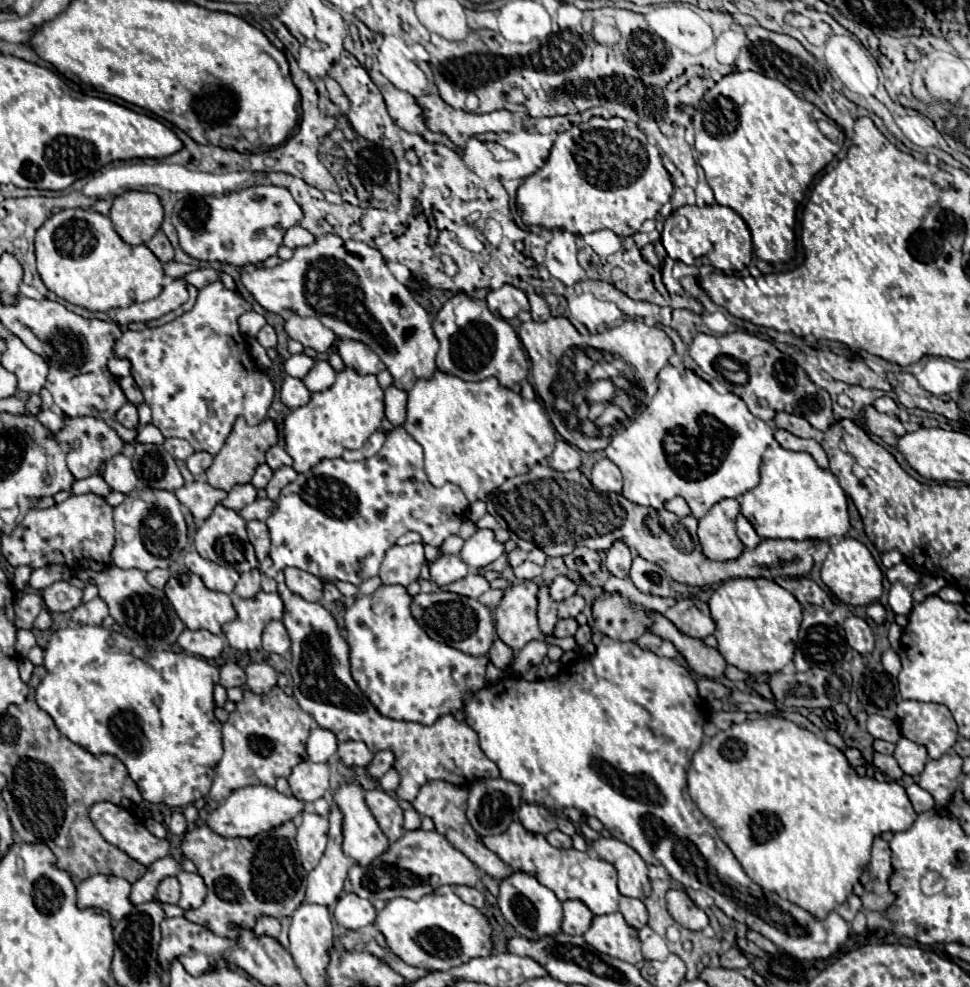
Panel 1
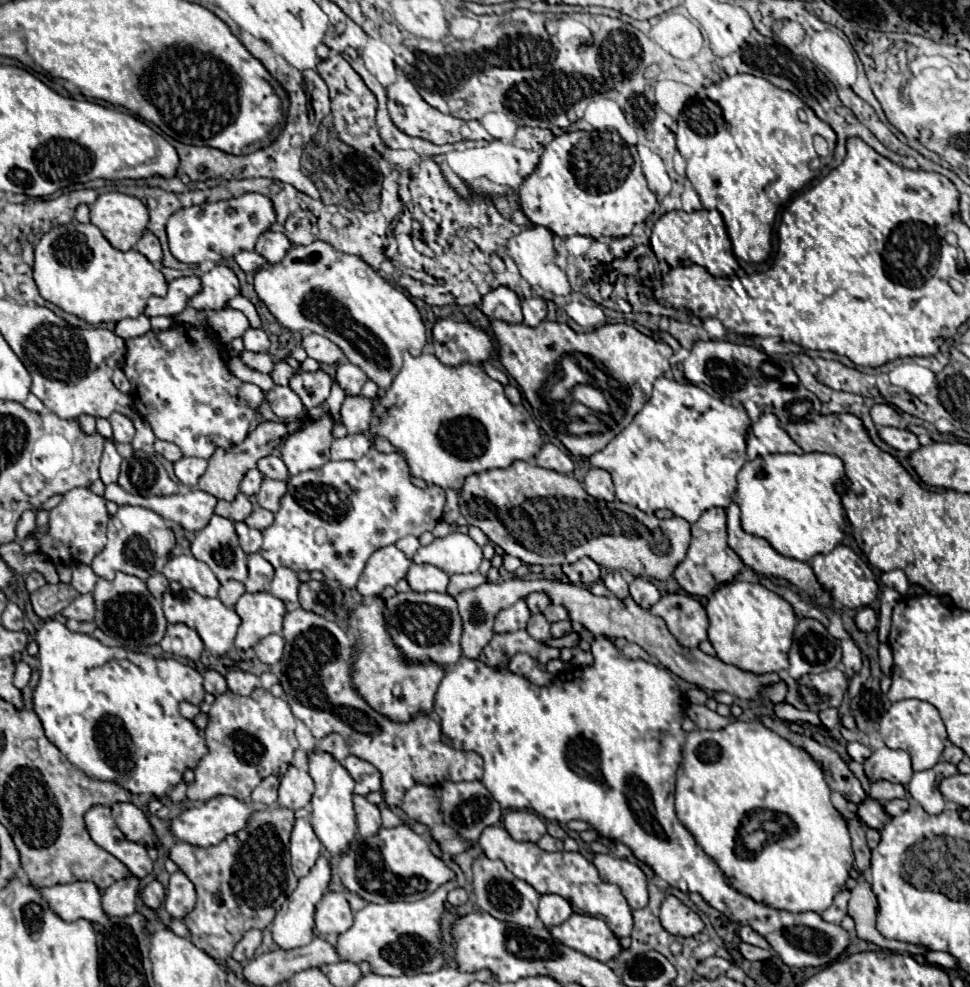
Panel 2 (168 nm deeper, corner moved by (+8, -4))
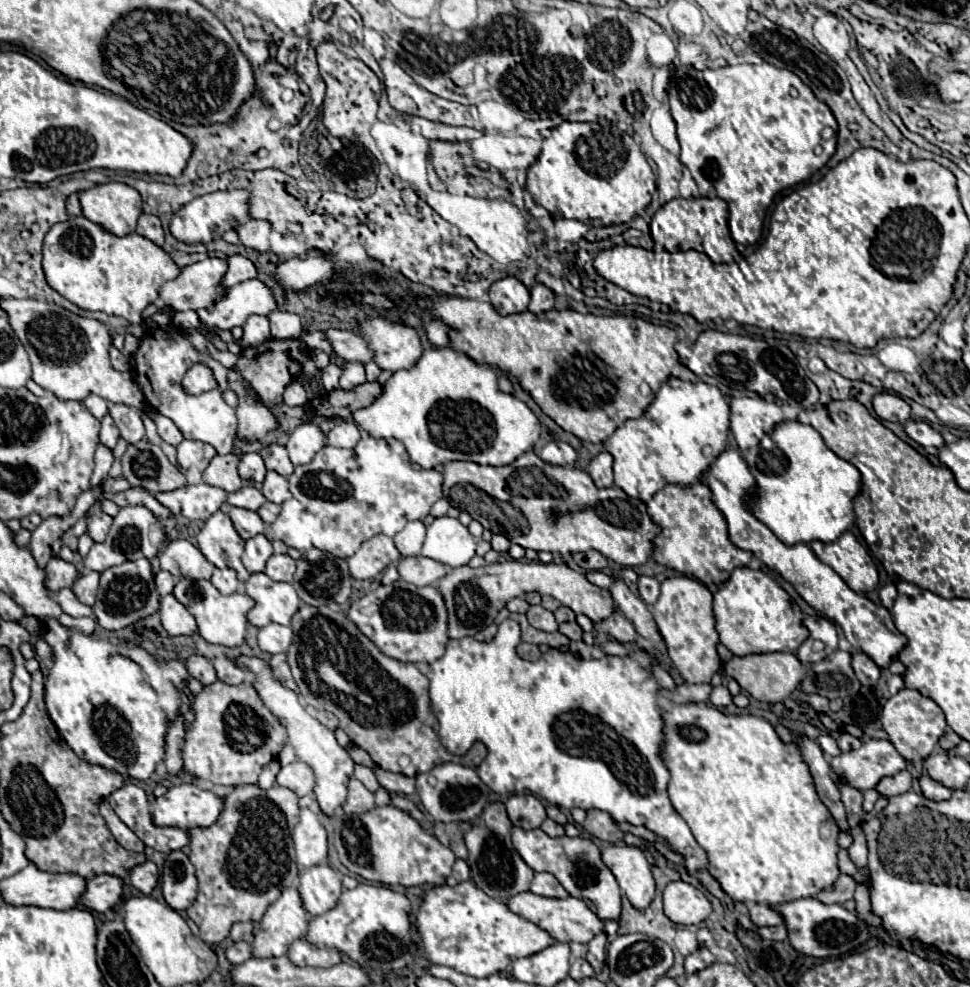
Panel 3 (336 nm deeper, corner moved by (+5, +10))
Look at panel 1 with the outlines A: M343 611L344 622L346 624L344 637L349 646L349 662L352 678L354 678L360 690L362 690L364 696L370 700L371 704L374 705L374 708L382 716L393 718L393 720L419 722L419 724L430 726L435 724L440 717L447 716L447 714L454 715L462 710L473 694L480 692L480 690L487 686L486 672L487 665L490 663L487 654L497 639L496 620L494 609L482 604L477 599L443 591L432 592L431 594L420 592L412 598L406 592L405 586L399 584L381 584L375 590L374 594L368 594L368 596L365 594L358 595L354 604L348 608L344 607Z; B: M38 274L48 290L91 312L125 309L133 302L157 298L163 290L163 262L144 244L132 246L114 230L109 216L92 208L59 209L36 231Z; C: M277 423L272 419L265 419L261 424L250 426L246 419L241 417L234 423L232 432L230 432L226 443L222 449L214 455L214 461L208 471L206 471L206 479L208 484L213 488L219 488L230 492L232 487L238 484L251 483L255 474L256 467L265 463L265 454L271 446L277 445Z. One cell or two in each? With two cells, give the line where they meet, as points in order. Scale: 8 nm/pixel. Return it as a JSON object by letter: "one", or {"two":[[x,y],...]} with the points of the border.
{"A":{"two":[[413,598],[410,605],[411,614],[432,638],[441,639],[471,655],[486,655]]},"B":"one","C":"one"}

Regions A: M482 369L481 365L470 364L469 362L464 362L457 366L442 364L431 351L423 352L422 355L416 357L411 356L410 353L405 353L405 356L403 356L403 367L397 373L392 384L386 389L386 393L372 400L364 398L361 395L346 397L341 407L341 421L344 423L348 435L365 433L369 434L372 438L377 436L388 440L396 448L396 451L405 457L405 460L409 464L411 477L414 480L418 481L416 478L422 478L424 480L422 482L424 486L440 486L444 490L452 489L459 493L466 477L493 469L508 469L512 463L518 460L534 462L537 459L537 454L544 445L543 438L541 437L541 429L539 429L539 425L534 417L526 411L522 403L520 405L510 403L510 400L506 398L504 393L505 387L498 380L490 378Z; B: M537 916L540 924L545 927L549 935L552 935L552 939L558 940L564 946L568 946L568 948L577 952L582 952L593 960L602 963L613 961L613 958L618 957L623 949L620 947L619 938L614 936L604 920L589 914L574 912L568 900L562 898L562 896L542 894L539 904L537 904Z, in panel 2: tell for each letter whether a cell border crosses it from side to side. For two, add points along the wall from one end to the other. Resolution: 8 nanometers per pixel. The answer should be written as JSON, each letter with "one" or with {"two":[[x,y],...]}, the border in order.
{"A":{"two":[[371,400],[371,415],[367,427],[368,433]]},"B":{"two":[[573,911],[564,921],[548,924],[545,927]]}}

